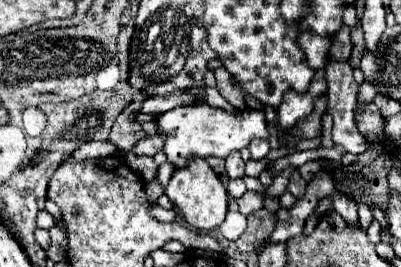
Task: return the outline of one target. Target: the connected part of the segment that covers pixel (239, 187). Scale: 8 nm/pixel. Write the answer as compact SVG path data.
M243 178L229 180L229 184L227 184L227 192L229 192L229 196L233 196L233 198L241 198L241 196L247 192Z

